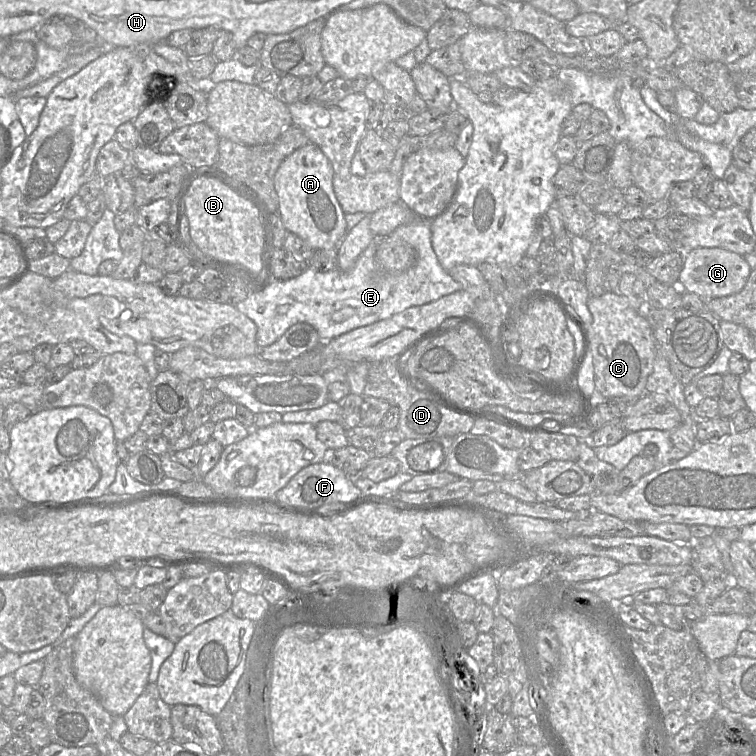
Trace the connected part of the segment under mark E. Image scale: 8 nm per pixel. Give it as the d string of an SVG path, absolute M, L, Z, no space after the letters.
M417 218L389 234L410 244L417 253L416 263L404 272L388 272L376 262L379 242L386 236L375 236L350 271L343 272L336 268L320 272L309 266L301 275L287 280L275 280L264 290L253 292L234 307L256 324L256 342L259 348L263 348L276 342L298 322L313 326L322 343L353 329L388 319L409 307L427 304L459 291L462 285L438 261L432 245L430 220Z

